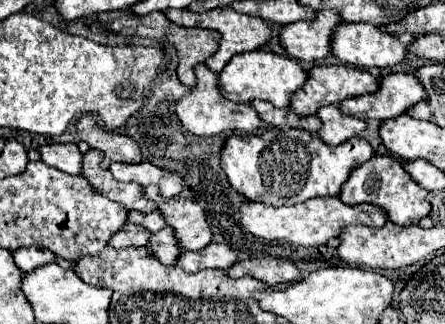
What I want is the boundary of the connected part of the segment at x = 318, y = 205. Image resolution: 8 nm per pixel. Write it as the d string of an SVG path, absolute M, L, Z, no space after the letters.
M312 197L304 203L292 205L292 207L274 207L274 205L266 205L266 203L244 203L240 207L240 221L242 225L260 239L284 239L296 245L304 245L304 247L320 247L326 245L328 241L336 239L342 227L348 225L366 225L366 227L382 227L386 223L386 215L384 211L380 211L380 207L372 207L372 205L356 205L356 207L348 207L340 201L340 197L328 197L328 199L320 199L320 197Z

